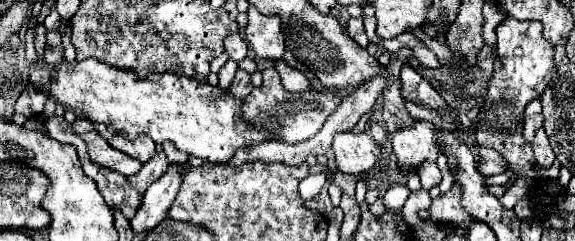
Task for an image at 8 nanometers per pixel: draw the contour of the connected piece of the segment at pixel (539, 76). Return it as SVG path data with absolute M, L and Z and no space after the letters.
M506 17L496 27L498 37L498 59L502 63L502 69L492 75L488 83L488 97L486 107L480 109L478 121L474 125L476 131L476 143L482 147L492 147L506 159L508 167L514 169L520 177L538 177L536 171L530 167L530 161L534 163L534 153L530 143L522 137L522 125L524 125L524 107L538 99L550 81L548 71L556 69L554 63L554 45L544 39L542 35L542 23L538 21L518 21L512 17Z

